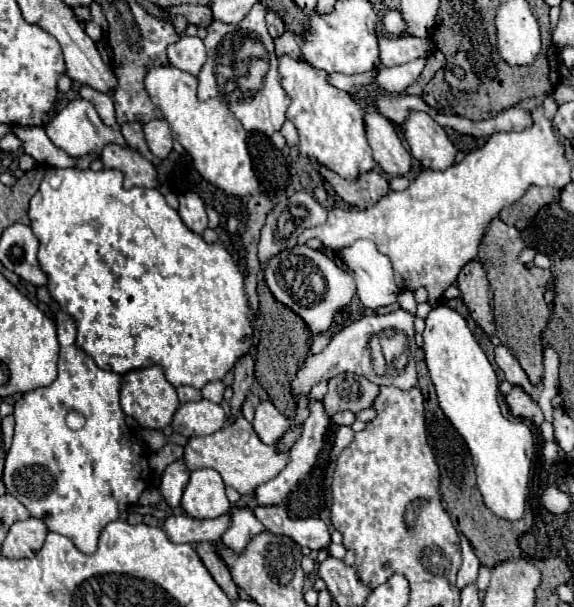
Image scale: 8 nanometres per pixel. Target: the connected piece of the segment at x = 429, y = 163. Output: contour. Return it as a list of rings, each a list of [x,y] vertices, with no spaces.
[[[412,112],[404,122],[404,136],[410,146],[410,152],[420,164],[428,170],[444,170],[454,164],[456,146],[426,112]]]

